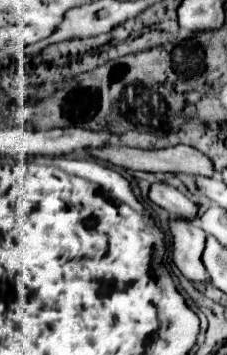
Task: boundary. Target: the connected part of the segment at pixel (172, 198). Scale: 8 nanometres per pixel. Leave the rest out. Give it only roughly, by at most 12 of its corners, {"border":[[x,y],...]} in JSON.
{"border":[[155,183],[149,199],[173,219],[195,221],[197,205],[169,185]]}

